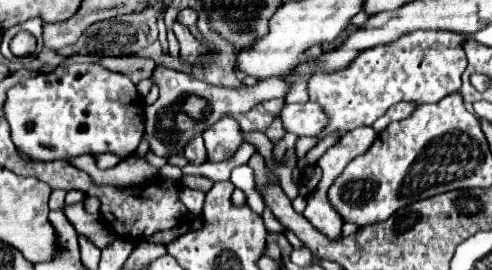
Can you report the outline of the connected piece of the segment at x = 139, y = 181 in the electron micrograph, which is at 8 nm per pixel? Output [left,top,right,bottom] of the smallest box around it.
[69,155,157,187]

